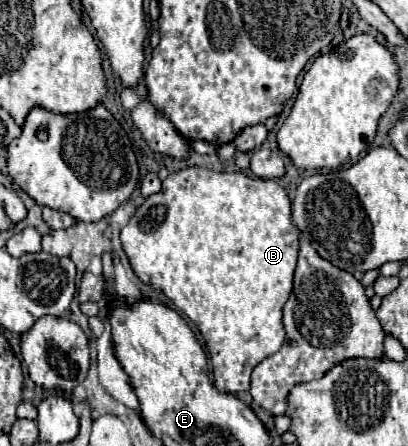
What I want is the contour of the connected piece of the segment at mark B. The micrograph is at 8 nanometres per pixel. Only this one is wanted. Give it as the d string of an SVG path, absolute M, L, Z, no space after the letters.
M189 166L183 168L175 174L169 174L163 180L163 190L149 196L133 214L133 218L129 220L129 224L121 230L121 244L123 250L131 262L133 272L137 274L137 278L149 286L153 286L157 292L163 292L201 332L207 350L211 354L211 362L213 362L213 376L215 376L215 386L221 392L245 392L249 390L249 378L251 378L251 370L267 356L275 354L285 338L283 332L283 304L287 302L291 290L293 290L293 272L297 266L297 254L299 254L299 230L295 228L295 224L291 222L291 202L289 196L285 194L285 190L275 182L275 180L263 180L263 178L249 178L243 172L215 172L209 168L199 168L199 166Z

